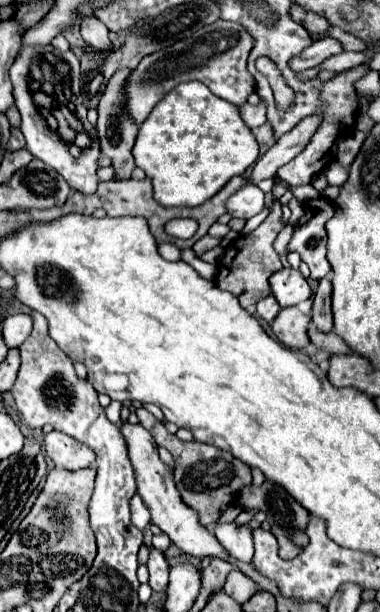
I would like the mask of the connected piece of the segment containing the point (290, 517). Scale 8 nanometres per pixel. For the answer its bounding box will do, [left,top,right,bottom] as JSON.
[238,481,310,559]

